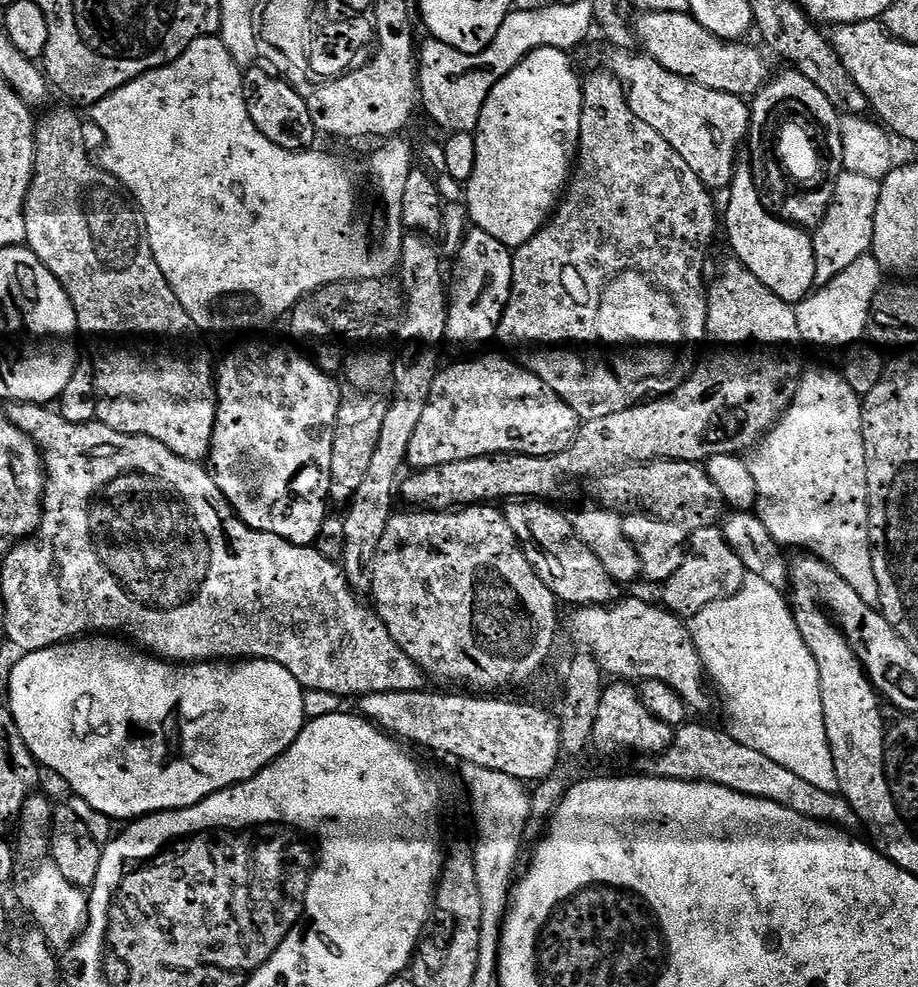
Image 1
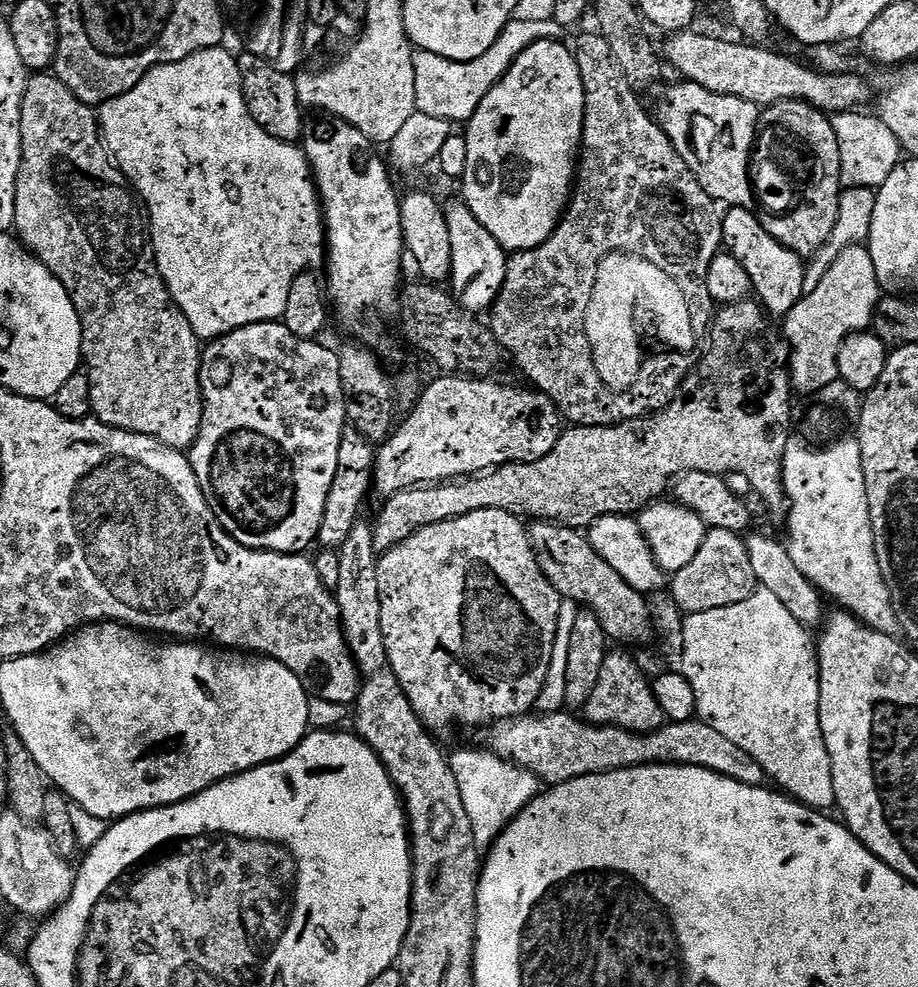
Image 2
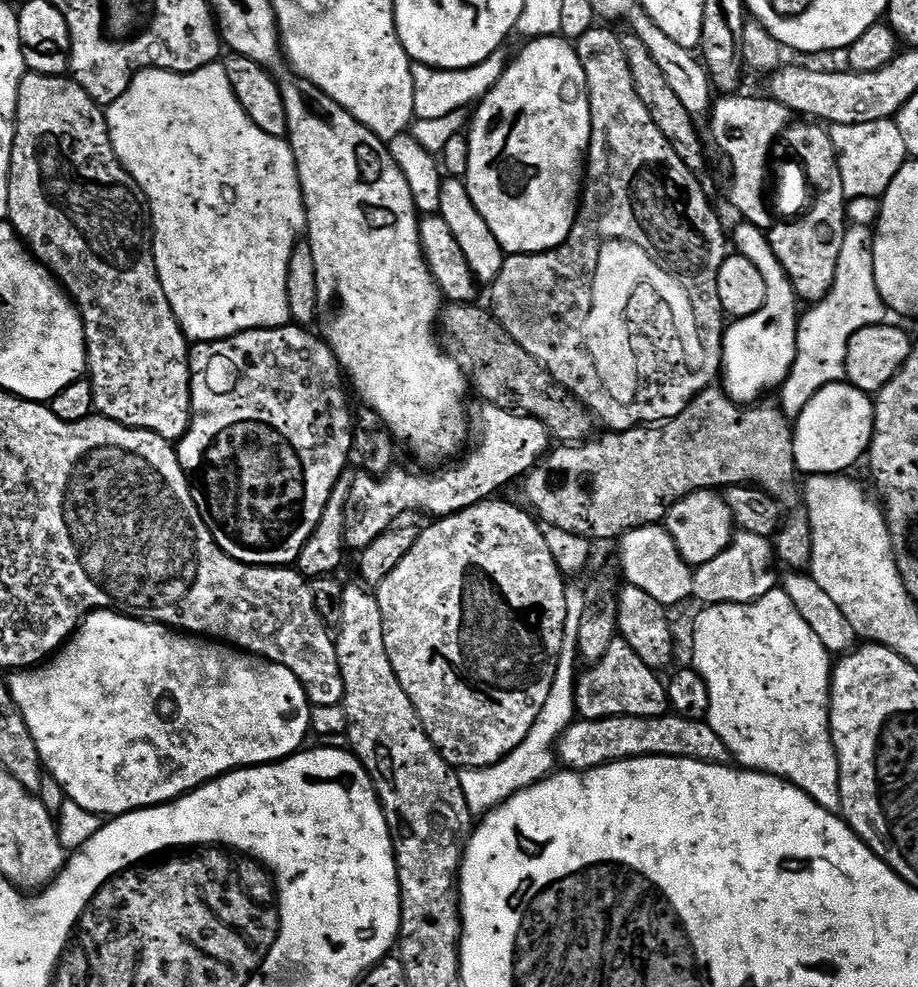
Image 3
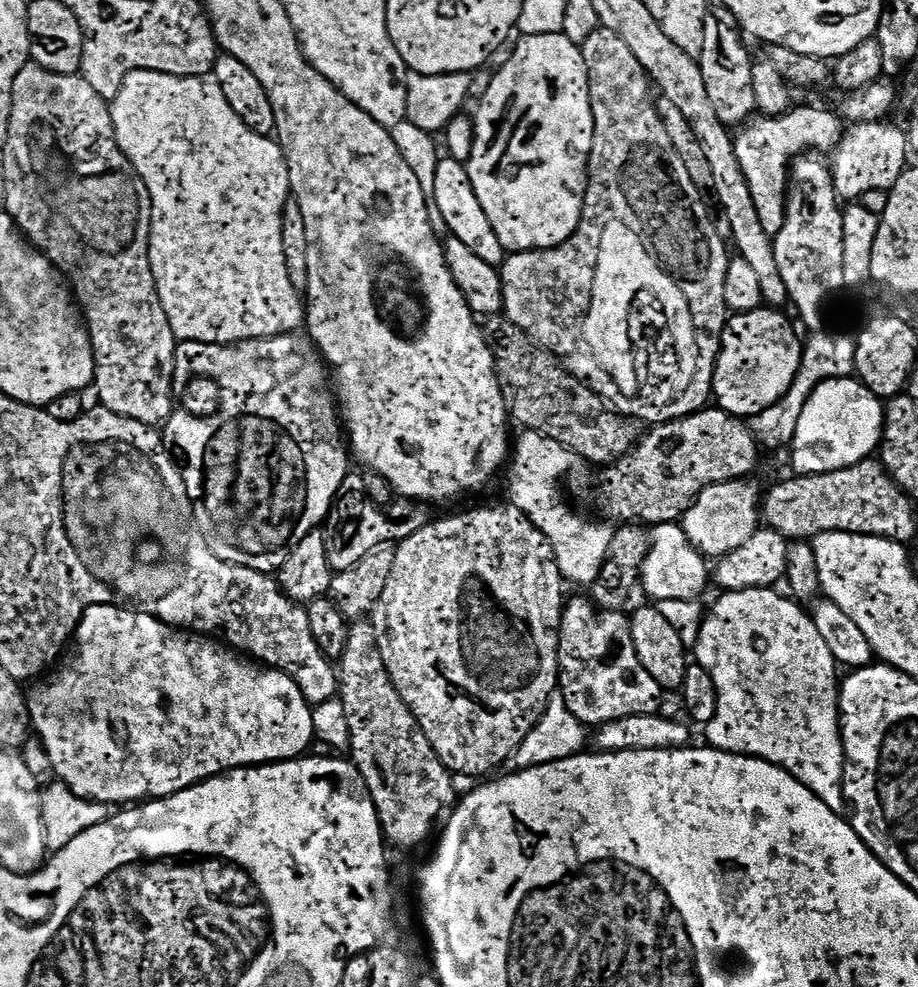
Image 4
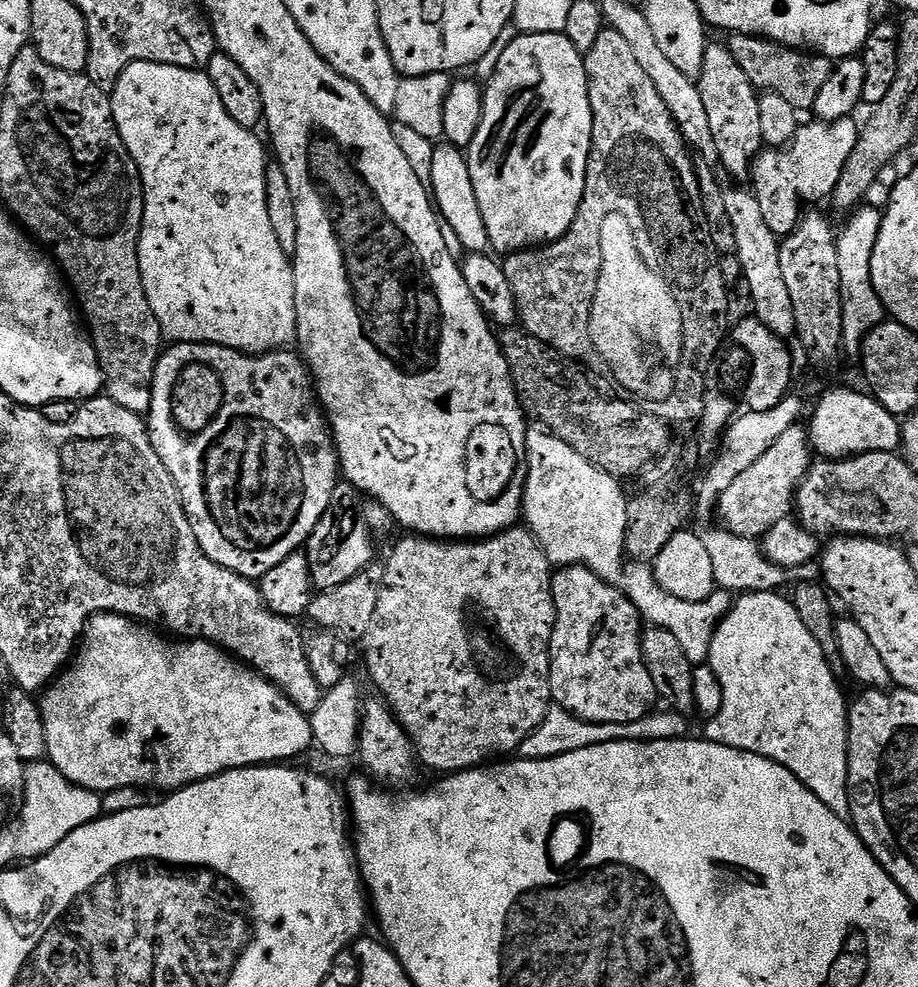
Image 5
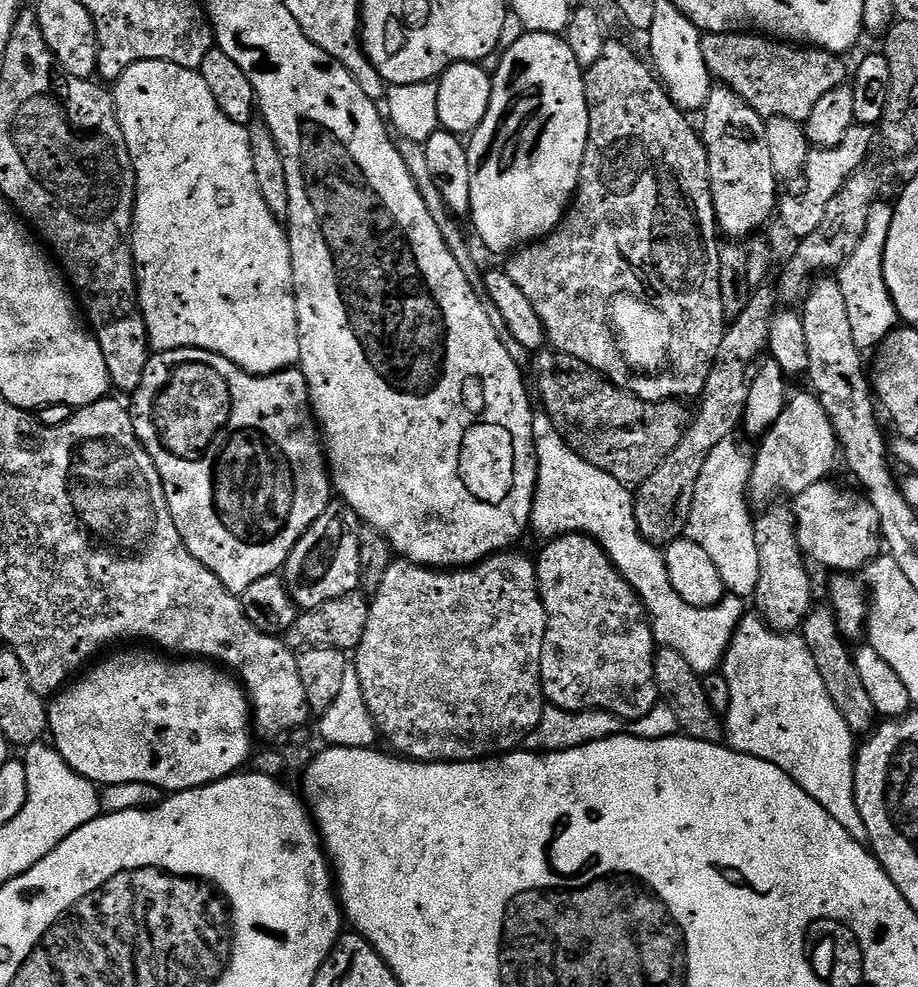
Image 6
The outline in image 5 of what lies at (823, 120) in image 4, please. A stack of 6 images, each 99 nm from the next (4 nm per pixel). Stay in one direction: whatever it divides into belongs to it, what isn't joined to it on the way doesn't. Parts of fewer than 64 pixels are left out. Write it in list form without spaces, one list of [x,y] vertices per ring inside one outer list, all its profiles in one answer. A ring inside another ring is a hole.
[[[849,118],[847,120],[834,120],[831,122],[811,122],[812,124],[801,123],[796,132],[796,136],[791,140],[790,146],[785,147],[783,150],[768,150],[759,157],[757,163],[752,165],[752,171],[750,173],[751,179],[756,179],[754,185],[752,185],[752,191],[758,198],[758,206],[762,206],[762,215],[766,217],[766,222],[774,230],[779,229],[779,224],[785,224],[785,229],[791,230],[796,227],[801,215],[802,207],[800,208],[800,200],[824,200],[827,201],[831,197],[832,191],[838,186],[838,178],[842,178],[842,170],[846,166],[846,162],[850,158],[850,154],[854,150],[854,146],[860,141],[860,129],[859,123],[855,124],[855,119]]]

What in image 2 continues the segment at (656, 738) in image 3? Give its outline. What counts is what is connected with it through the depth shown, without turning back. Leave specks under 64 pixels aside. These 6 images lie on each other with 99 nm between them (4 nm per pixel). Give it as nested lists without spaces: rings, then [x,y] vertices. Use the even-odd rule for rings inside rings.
[[[561,710],[541,716],[529,714],[515,720],[501,720],[491,729],[491,751],[503,760],[511,760],[528,768],[548,786],[590,774],[641,768],[647,764],[698,766],[734,778],[751,788],[761,787],[765,783],[766,775],[762,766],[758,766],[758,762],[754,762],[746,750],[738,750],[730,738],[718,734],[714,726],[703,724],[699,718],[677,724],[668,722],[653,732],[631,732],[625,728],[615,728],[612,724],[589,724],[587,719],[575,720],[571,715],[575,716],[571,711]]]

